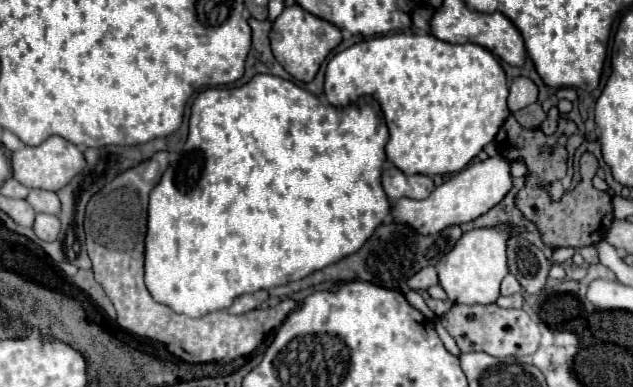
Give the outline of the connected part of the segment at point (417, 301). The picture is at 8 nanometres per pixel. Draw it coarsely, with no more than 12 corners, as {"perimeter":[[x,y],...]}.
{"perimeter":[[407,291],[407,301],[425,317],[435,319],[435,313],[425,305],[417,291]]}

